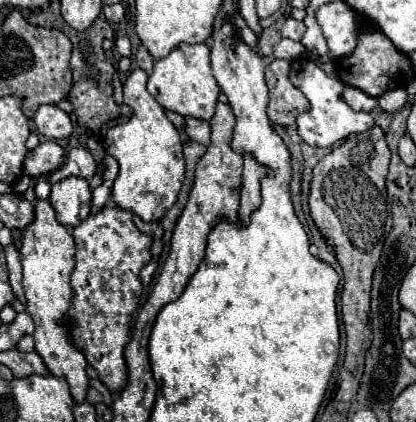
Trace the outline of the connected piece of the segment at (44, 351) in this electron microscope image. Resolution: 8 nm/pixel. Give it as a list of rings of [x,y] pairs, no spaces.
[[[39,200],[35,206],[35,220],[23,232],[21,246],[21,264],[23,264],[23,290],[27,298],[27,312],[35,322],[35,350],[43,358],[47,370],[53,376],[65,376],[71,386],[71,396],[77,404],[85,402],[89,378],[85,374],[87,360],[69,338],[69,320],[65,320],[67,310],[73,300],[73,290],[69,276],[75,268],[75,242],[65,226],[55,220],[55,212],[49,202]]]

